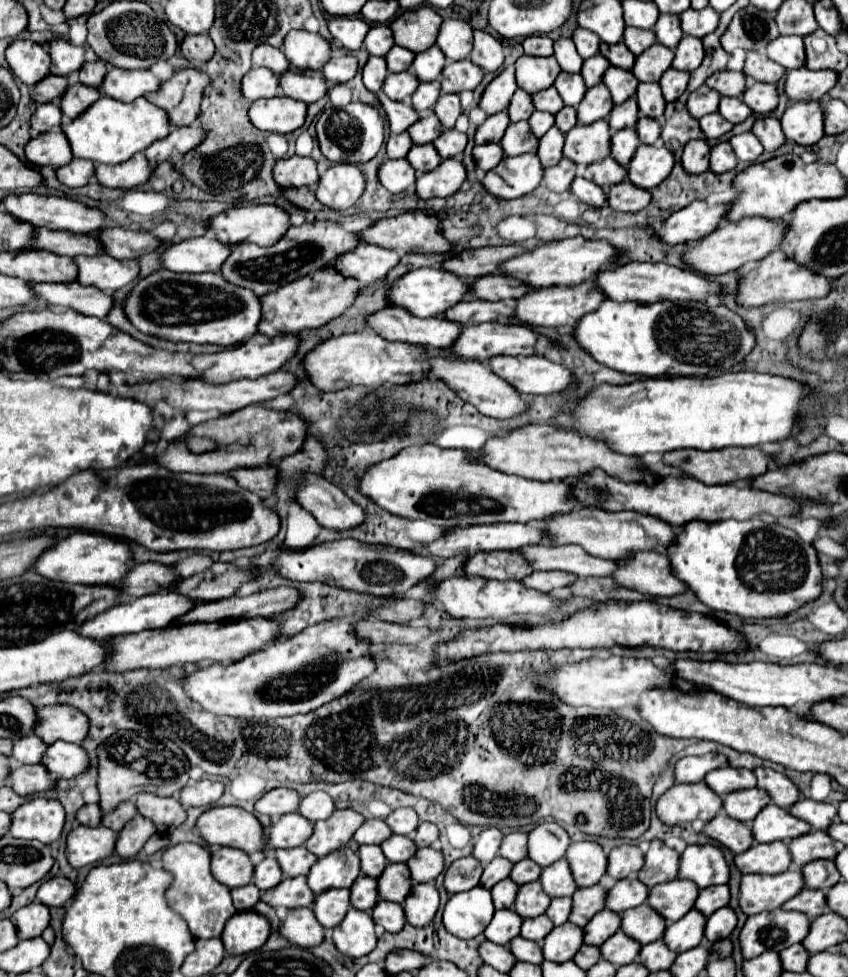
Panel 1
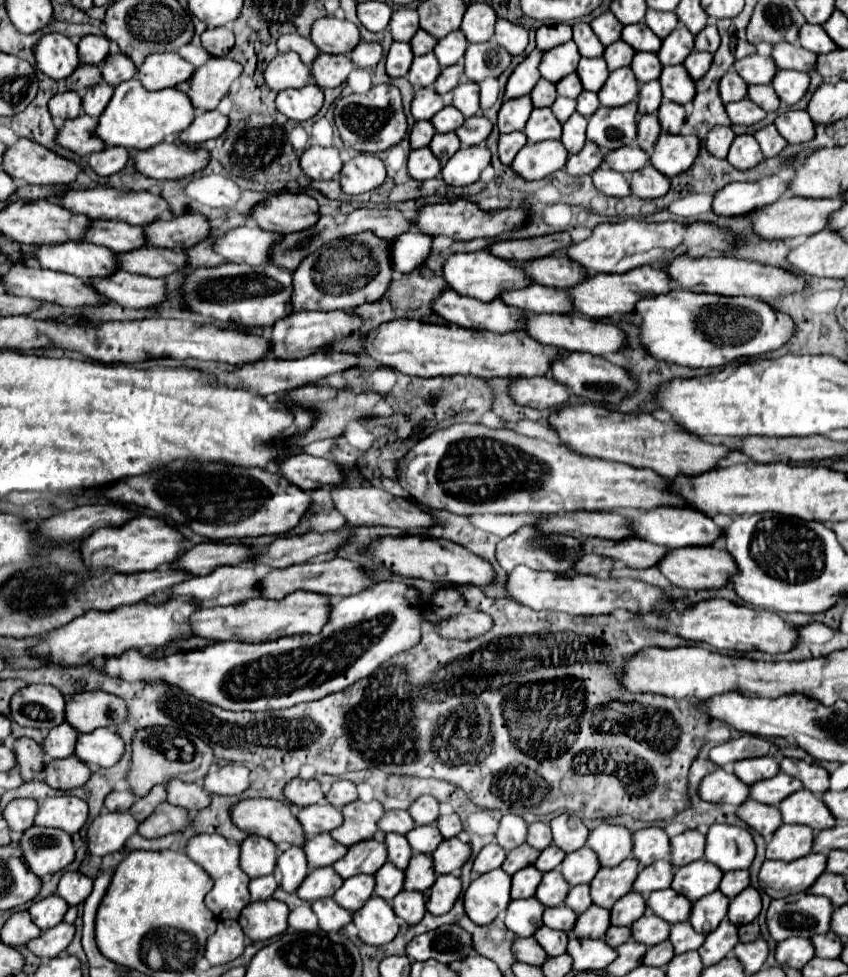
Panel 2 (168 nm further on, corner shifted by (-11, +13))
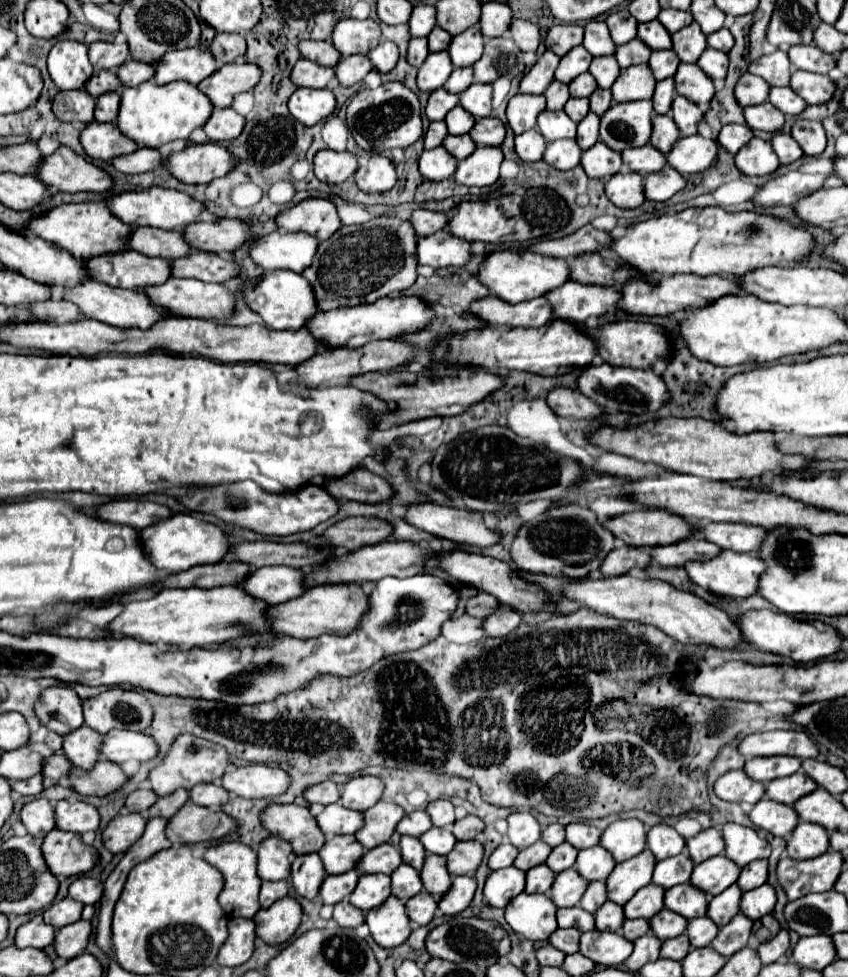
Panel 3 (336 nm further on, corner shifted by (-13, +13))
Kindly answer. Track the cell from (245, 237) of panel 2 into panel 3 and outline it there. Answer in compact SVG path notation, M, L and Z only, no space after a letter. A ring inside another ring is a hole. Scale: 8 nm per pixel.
M273 231L249 245L249 253L255 263L265 271L291 269L303 273L317 253L317 239L307 233Z

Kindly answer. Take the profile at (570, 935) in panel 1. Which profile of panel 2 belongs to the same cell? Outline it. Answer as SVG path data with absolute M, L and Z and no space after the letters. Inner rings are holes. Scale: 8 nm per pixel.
M591 905L585 913L577 917L569 935L577 939L601 939L607 929L609 929L609 911Z

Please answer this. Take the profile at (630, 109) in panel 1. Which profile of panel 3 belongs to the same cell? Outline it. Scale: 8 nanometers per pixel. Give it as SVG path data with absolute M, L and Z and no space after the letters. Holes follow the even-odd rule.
M663 79L657 83L655 95L653 95L653 105L655 105L655 113L669 113L671 105L673 105L673 97L675 97L675 81L673 79Z

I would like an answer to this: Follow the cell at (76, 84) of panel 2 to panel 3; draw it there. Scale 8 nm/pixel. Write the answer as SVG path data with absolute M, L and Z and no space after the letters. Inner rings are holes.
M103 69L103 71L97 71L97 73L91 77L91 81L87 81L85 91L91 93L93 97L99 97L99 95L103 95L103 93L117 91L119 87L121 87L121 81L119 81L117 73Z

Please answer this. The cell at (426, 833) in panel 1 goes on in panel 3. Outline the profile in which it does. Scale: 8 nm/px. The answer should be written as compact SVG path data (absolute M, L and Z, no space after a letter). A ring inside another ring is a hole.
M467 815L463 819L457 819L455 825L453 825L453 833L457 835L459 841L475 839L483 829L485 829L485 823L475 815Z

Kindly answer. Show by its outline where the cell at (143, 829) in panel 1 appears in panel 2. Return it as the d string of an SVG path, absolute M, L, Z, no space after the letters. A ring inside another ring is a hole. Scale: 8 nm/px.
M163 801L143 823L139 823L137 833L147 839L163 837L167 833L181 831L187 823L189 823L189 813L185 813L185 809Z

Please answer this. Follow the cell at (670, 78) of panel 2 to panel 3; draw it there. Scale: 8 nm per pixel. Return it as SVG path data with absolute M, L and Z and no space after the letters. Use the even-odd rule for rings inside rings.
M681 63L675 75L675 87L679 95L685 95L697 105L709 105L709 101L715 95L713 81L703 73L699 65Z

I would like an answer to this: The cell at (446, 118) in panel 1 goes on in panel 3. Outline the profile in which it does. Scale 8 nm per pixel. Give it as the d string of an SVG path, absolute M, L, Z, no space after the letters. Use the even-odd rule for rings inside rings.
M473 83L469 89L465 89L461 93L461 105L467 111L471 111L473 117L477 117L477 119L489 117L491 111L493 111L491 93L493 93L491 85L477 85L477 83Z

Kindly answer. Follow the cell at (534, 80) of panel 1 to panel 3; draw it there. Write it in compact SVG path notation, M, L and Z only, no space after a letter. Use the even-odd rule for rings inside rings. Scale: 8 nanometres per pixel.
M583 45L571 49L571 53L561 59L561 63L555 71L555 79L563 81L563 83L571 83L577 75L589 71L591 61L593 61L593 55Z

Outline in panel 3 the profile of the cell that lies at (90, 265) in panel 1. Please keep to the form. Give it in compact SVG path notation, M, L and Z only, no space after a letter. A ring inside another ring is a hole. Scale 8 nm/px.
M195 251L191 257L171 261L171 267L175 267L175 277L193 277L203 283L223 283L239 277L241 271L233 259L223 259L207 251Z

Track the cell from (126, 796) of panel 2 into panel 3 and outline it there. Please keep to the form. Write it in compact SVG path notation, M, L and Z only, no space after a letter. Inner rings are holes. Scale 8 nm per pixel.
M139 789L139 791L133 791L133 793L127 797L125 807L127 807L129 811L133 811L133 813L145 815L155 801L157 801L157 795L155 795L151 789Z

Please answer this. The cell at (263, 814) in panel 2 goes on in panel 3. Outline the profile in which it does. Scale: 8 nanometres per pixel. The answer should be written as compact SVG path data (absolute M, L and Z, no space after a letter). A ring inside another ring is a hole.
M269 805L267 813L263 813L263 825L267 825L275 837L289 841L297 855L317 853L325 843L325 835L307 807Z

